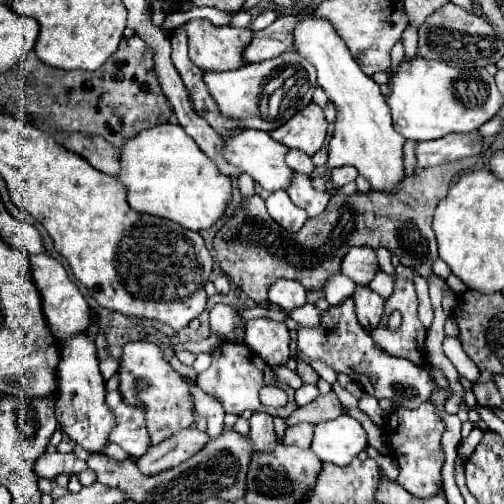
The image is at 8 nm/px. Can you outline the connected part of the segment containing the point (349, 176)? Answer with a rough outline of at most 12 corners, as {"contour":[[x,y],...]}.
{"contour":[[352,167],[332,171],[332,183],[338,187],[356,181]]}

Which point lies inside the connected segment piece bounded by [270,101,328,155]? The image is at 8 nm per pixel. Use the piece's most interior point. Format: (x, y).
(306, 131)

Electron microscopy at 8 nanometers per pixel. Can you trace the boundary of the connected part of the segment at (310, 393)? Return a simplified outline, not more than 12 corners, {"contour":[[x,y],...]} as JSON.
{"contour":[[302,385],[296,403],[306,405],[318,397],[316,385]]}

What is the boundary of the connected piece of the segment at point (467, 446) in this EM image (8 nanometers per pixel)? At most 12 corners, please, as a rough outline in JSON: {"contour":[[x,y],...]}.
{"contour":[[474,427],[458,449],[460,457],[468,459],[474,447],[482,441],[484,431]]}

